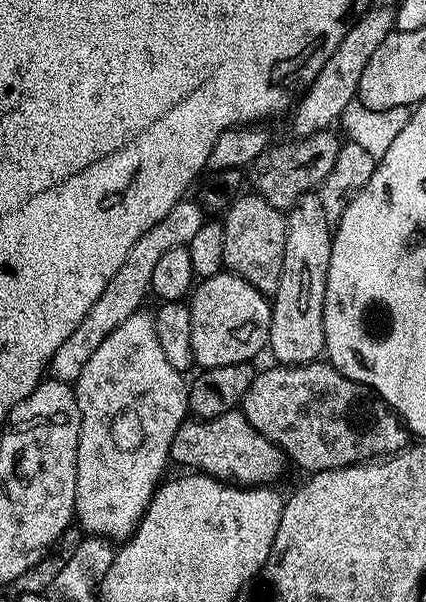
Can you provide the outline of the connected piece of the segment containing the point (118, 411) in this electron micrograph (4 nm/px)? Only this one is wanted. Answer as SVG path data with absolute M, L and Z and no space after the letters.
M140 309L135 312L133 317L129 317L129 321L121 321L121 325L117 325L117 329L113 329L113 333L109 333L109 337L105 337L105 341L101 341L101 345L97 345L97 349L93 349L93 357L89 357L89 361L85 361L85 369L81 369L81 377L76 379L73 384L75 396L77 397L77 409L81 413L81 433L77 441L75 519L78 526L88 536L108 541L116 541L115 539L126 541L137 529L137 525L141 521L141 517L145 513L149 501L155 495L161 480L164 478L164 476L162 477L163 470L169 467L173 433L177 433L177 429L185 422L189 415L187 410L188 384L185 382L184 372L179 371L173 365L169 365L169 357L165 357L165 353L159 344L157 333L155 332L154 318L150 314L147 316L145 312L146 310Z

